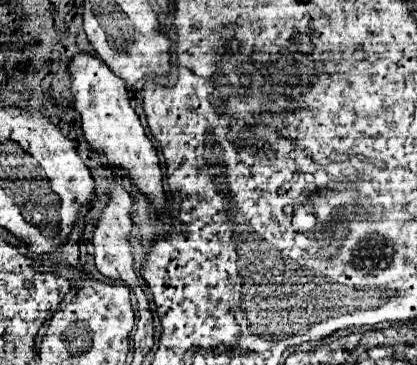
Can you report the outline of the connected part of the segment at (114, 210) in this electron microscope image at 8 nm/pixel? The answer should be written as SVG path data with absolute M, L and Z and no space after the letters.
M114 177L114 187L110 189L109 201L103 207L98 229L94 231L94 249L96 249L96 269L110 281L126 285L126 287L136 287L138 285L138 275L134 271L134 257L132 257L132 247L130 247L130 233L132 233L132 219L130 209L132 206L131 196L124 191L122 179Z

